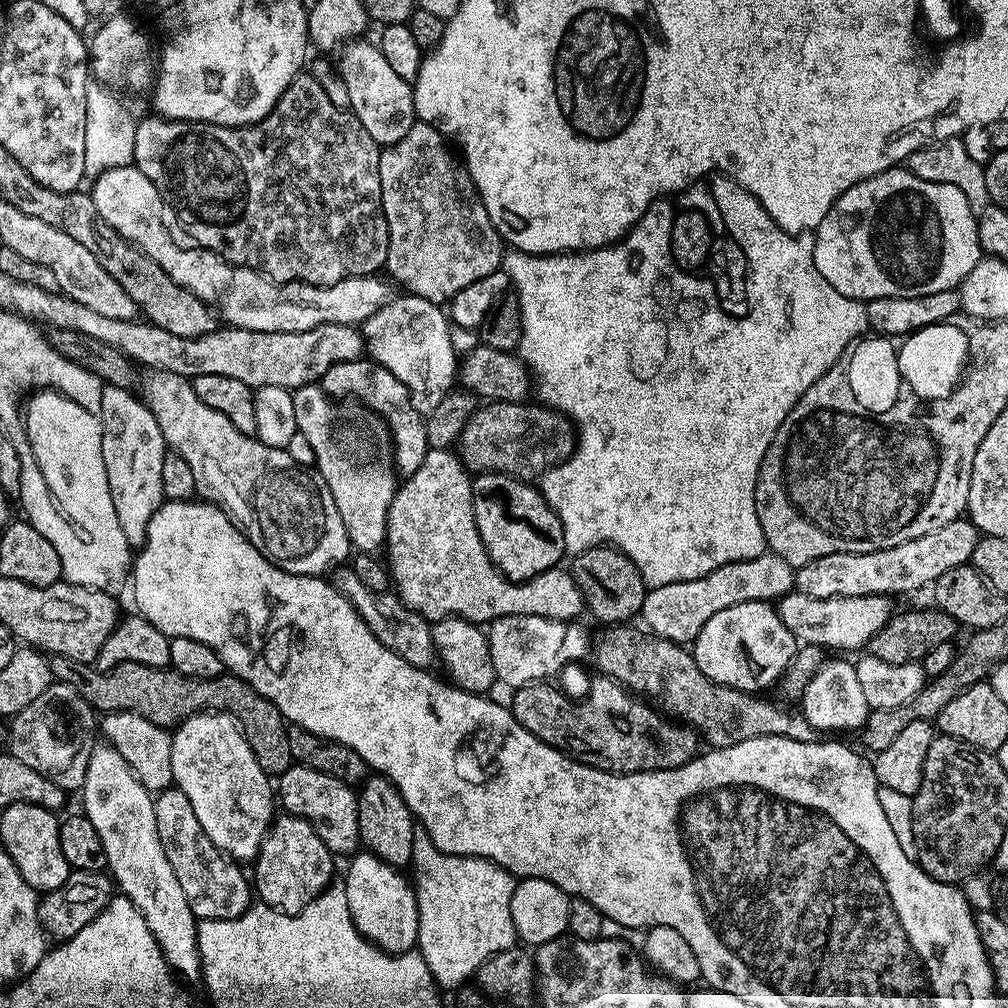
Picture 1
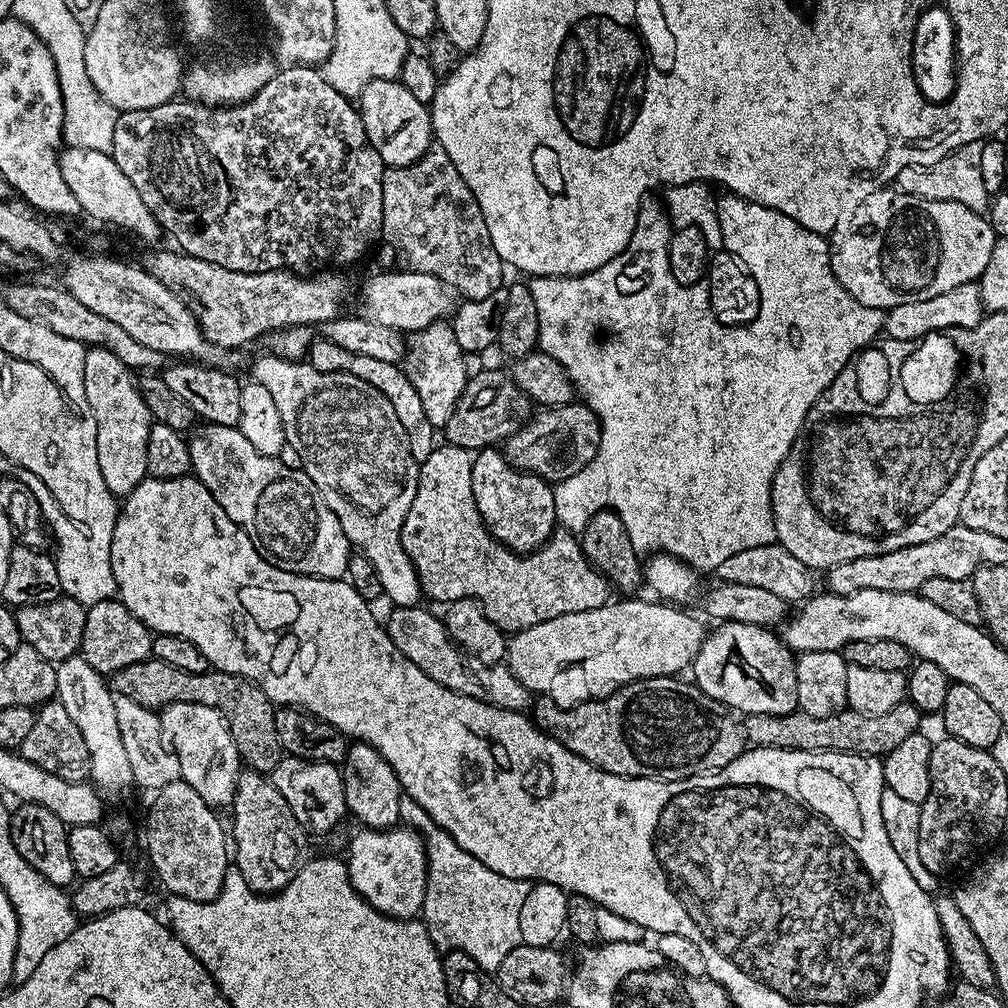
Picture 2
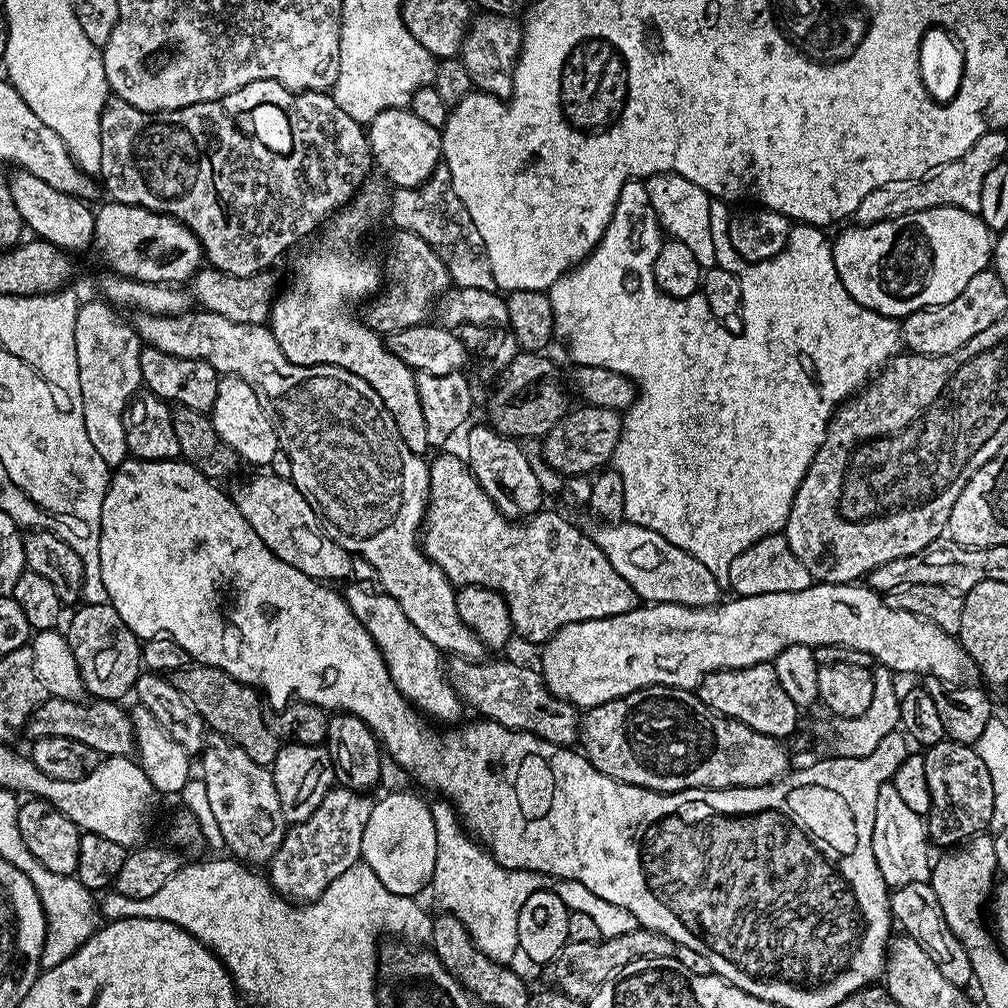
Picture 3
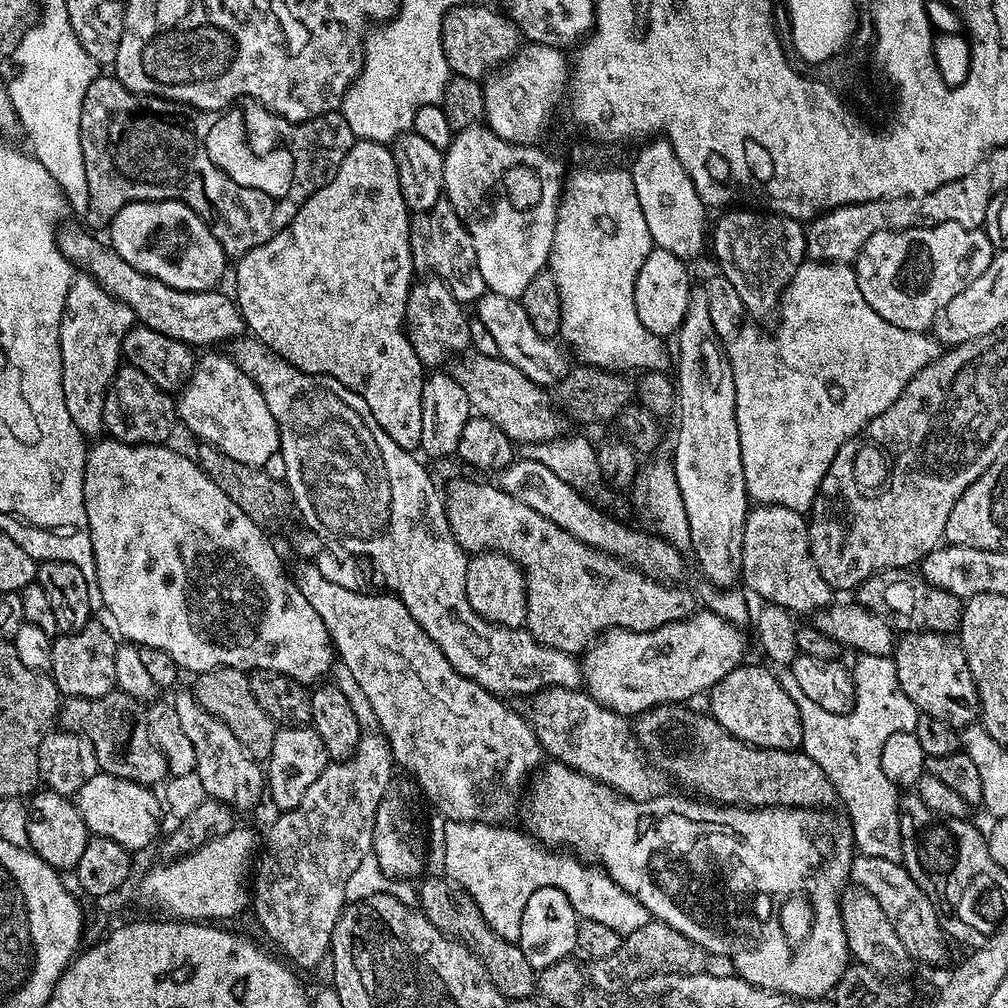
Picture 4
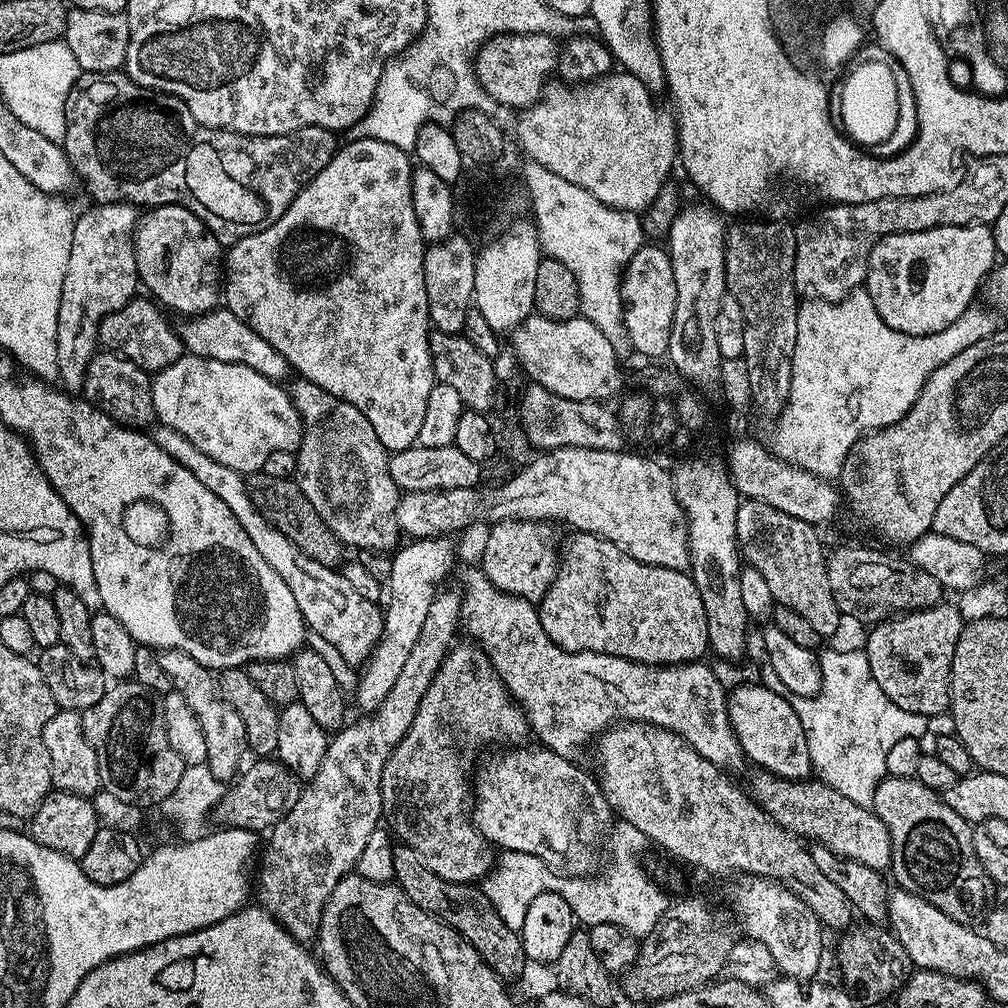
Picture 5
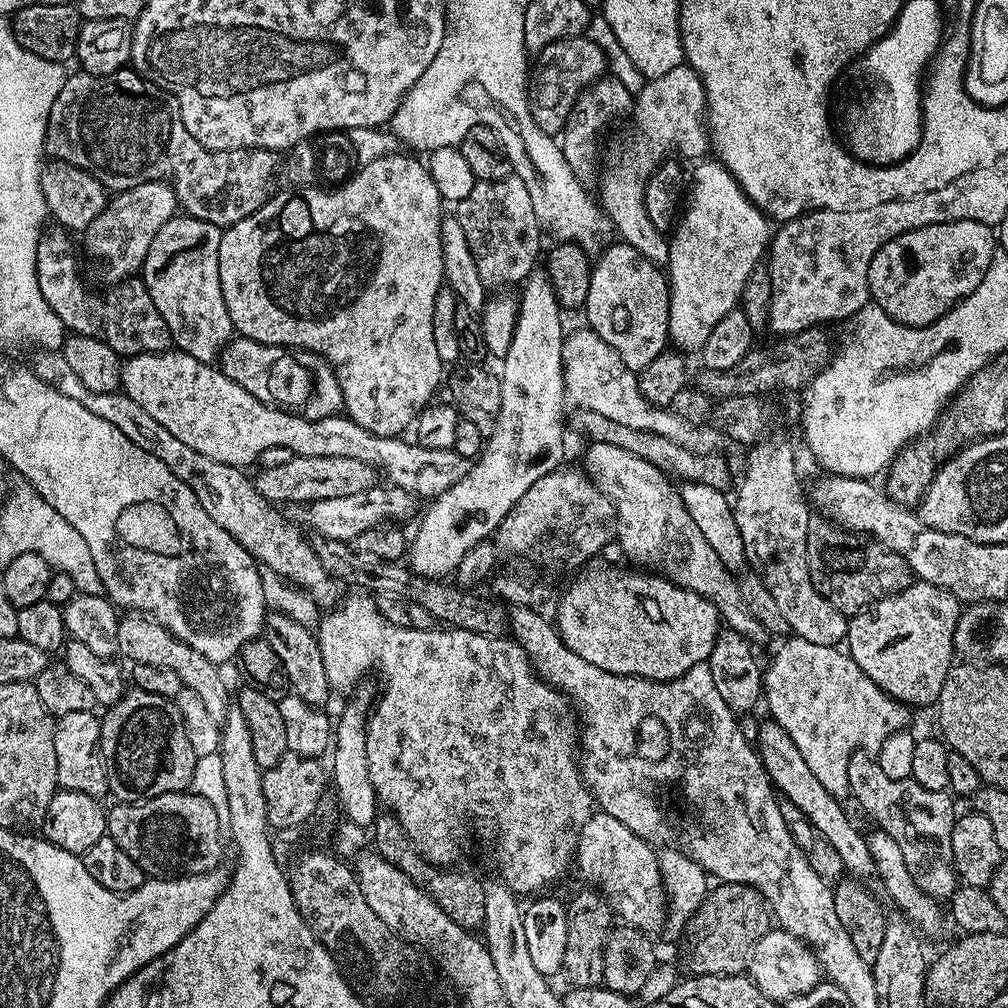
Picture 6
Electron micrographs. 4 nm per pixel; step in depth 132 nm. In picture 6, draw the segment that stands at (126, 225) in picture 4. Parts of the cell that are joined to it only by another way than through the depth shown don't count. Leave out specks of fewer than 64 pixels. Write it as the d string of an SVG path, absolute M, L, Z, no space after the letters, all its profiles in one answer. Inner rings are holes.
M177 214L170 222L166 222L166 226L162 226L162 230L158 230L158 234L154 234L154 242L150 242L150 250L146 254L142 269L143 282L150 290L150 298L154 298L158 314L162 314L170 330L173 345L179 351L190 354L190 358L198 358L198 362L207 364L219 361L220 352L234 336L230 314L222 298L222 282L218 278L221 231L221 225L212 224L207 219L200 220L191 214Z

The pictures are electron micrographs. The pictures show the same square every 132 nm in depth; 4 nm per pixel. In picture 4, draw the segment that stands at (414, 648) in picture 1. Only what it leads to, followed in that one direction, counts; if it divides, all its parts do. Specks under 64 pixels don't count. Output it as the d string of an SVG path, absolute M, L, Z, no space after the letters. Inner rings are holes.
M545 688L543 692L535 693L535 700L536 737L541 749L547 755L549 752L555 763L586 774L631 800L652 800L665 791L665 777L653 767L636 741L629 717L604 708L584 690Z

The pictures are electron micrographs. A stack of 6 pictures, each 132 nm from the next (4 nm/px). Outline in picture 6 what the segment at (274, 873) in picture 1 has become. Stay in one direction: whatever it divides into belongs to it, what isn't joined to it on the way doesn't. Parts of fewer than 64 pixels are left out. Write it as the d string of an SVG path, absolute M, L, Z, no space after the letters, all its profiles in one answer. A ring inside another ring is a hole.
M129 611L120 616L120 625L118 626L118 652L122 657L125 656L128 662L132 664L149 664L150 666L166 666L166 670L174 670L178 674L181 685L194 694L202 697L202 702L206 705L215 720L221 722L226 718L230 707L230 692L228 696L228 684L224 681L221 669L210 658L198 654L186 642L182 642L170 630L153 620L151 616L146 616L138 612Z

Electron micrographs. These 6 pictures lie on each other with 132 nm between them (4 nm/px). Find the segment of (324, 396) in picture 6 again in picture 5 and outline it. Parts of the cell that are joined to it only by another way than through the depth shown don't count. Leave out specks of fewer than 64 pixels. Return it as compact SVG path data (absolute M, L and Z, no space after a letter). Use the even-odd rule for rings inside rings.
M217 306L210 312L201 312L199 316L190 316L179 322L178 331L185 353L218 362L250 366L250 370L258 370L258 374L266 378L283 381L286 365L282 354L278 354L278 350L274 350L274 346L270 346L262 334L254 334L254 330L250 330L250 326L246 326L246 322L228 311L227 307Z

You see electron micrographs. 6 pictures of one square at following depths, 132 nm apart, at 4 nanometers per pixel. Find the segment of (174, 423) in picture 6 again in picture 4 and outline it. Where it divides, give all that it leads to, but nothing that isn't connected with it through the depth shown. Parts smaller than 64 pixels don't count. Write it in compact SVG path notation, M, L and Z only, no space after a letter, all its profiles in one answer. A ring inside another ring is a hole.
M227 355L204 356L196 362L196 369L188 383L184 385L178 396L178 420L197 436L197 441L212 444L222 454L230 454L234 462L246 462L262 466L270 454L280 451L280 431L276 425L274 414L270 414L270 406L266 406L266 398L262 398L260 387L250 379L240 367Z

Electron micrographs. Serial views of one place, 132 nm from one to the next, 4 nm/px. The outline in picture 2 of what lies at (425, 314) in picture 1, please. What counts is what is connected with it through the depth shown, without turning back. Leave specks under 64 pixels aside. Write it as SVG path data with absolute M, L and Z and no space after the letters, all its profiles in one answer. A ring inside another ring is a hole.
M437 322L407 337L402 367L414 390L418 390L418 398L422 398L422 410L426 410L426 418L437 430L443 429L444 424L449 421L469 380L464 354L458 341L454 339L454 330L448 322Z

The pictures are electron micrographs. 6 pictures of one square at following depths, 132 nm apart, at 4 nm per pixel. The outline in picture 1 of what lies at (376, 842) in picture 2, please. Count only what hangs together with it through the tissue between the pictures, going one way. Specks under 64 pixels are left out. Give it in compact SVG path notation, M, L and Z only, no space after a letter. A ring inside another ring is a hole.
M367 850L357 851L349 860L352 861L342 883L354 926L383 952L399 954L413 951L418 938L418 902L411 879L401 869L382 862L382 858Z

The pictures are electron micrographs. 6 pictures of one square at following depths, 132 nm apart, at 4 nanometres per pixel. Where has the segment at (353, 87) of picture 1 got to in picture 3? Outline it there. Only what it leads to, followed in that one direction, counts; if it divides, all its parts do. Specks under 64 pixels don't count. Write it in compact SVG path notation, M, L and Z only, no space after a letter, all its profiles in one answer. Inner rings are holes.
M411 107L382 110L378 118L367 125L366 131L375 167L378 172L380 168L385 176L383 179L396 188L417 188L442 163L444 141L441 129L422 122L422 118L418 118Z

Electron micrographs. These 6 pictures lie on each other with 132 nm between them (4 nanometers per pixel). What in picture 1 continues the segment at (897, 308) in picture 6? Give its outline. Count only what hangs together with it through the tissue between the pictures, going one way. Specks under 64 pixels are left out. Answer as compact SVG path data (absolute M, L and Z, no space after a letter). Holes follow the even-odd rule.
M907 167L888 168L857 184L851 184L814 229L812 266L846 298L861 302L878 298L918 298L956 288L982 258L977 213L970 210L966 194L958 186L926 182Z

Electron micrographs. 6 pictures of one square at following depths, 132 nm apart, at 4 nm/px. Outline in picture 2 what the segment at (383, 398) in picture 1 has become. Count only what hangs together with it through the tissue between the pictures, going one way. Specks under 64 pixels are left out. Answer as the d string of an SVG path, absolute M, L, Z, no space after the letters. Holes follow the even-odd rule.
M320 338L313 343L310 349L310 363L323 372L345 372L354 374L354 378L362 378L362 382L370 382L374 390L378 390L394 406L394 414L398 414L398 422L402 422L408 429L408 441L413 458L422 462L430 458L432 449L437 447L437 429L426 418L426 410L422 410L422 398L418 398L418 390L410 382L400 364L378 362L378 358L366 358L362 354L350 354L350 350L342 350L334 342Z

